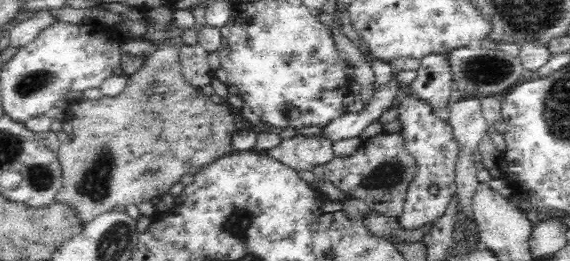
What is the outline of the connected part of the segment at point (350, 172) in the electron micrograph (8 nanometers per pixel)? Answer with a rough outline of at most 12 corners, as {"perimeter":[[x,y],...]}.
{"perimeter":[[400,133],[333,158],[325,180],[398,217],[417,164]]}

